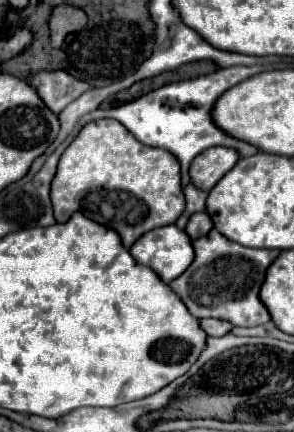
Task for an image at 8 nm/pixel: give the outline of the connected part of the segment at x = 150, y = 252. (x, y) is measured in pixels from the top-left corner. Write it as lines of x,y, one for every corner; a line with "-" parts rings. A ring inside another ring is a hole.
173,224
147,232
129,252
139,260
139,264
153,268
163,282
171,282
181,276
195,258
191,238
187,238
185,230
179,230

